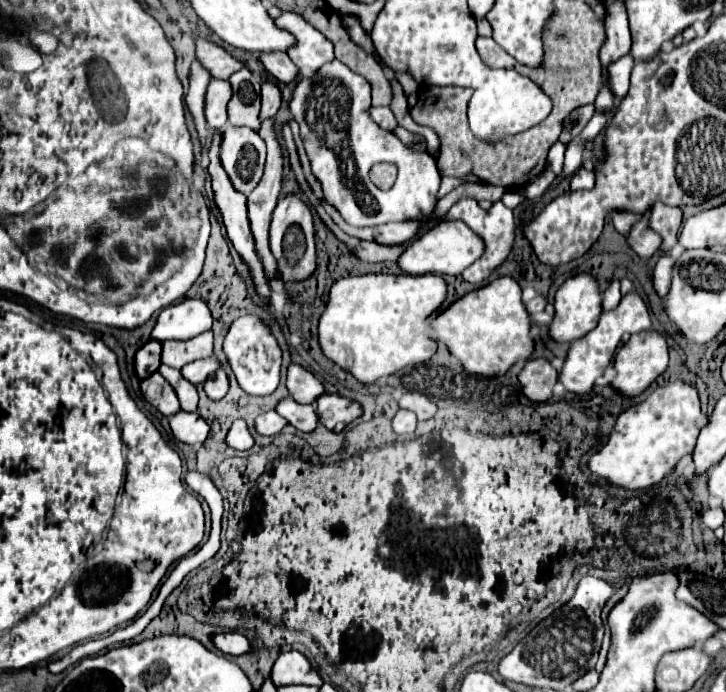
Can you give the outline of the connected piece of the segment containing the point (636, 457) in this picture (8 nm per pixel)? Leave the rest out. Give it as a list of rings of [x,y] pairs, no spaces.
[[[676,380],[666,386],[658,386],[646,400],[624,410],[608,434],[608,440],[588,458],[588,470],[598,480],[624,490],[642,490],[662,482],[678,460],[692,454],[700,430],[710,422],[710,416],[702,412],[698,392],[694,386]]]

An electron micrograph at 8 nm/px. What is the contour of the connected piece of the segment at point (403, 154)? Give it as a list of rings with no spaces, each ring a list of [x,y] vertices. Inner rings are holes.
[[[338,60],[326,62],[312,78],[300,78],[296,82],[290,110],[294,120],[300,124],[300,136],[310,160],[312,174],[322,184],[322,194],[328,204],[332,204],[340,216],[352,226],[380,226],[386,222],[404,222],[404,220],[418,220],[420,228],[426,230],[430,222],[432,230],[432,214],[436,214],[438,202],[438,188],[440,188],[440,170],[436,166],[436,158],[428,152],[412,152],[408,150],[392,132],[382,130],[370,118],[370,84],[360,74],[352,72]],[[378,162],[388,162],[398,168],[398,178],[394,186],[384,192],[376,188],[368,176],[370,168]]]

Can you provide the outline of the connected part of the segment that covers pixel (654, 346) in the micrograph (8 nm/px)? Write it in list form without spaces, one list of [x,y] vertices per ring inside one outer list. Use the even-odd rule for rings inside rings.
[[[648,330],[634,334],[632,340],[628,340],[614,356],[612,368],[616,370],[616,378],[610,382],[610,386],[624,398],[636,398],[640,396],[660,374],[664,374],[669,363],[668,344],[666,338],[658,330]]]

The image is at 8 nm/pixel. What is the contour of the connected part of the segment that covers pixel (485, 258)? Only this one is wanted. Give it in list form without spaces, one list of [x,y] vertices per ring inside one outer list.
[[[460,200],[460,202],[454,204],[446,214],[442,214],[438,220],[440,220],[440,222],[462,220],[462,222],[464,222],[466,226],[470,226],[470,228],[482,238],[482,242],[484,242],[484,254],[482,254],[472,266],[468,266],[468,268],[462,272],[464,280],[468,280],[468,282],[482,282],[496,266],[500,266],[500,264],[506,260],[506,256],[508,256],[508,252],[510,252],[510,248],[512,248],[512,242],[514,242],[514,214],[512,214],[512,210],[506,208],[502,202],[494,202],[494,206],[492,206],[490,210],[482,210],[482,208],[480,208],[476,202],[472,202],[472,200]]]

